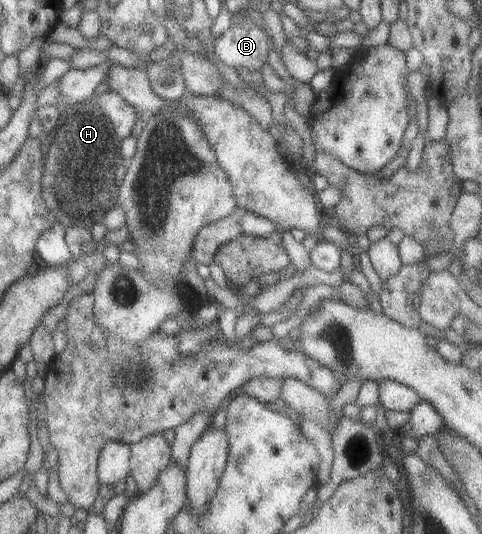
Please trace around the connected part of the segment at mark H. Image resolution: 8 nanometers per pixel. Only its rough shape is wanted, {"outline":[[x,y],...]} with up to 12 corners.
{"outline":[[95,99],[42,138],[41,198],[91,229],[116,205],[119,140]]}

